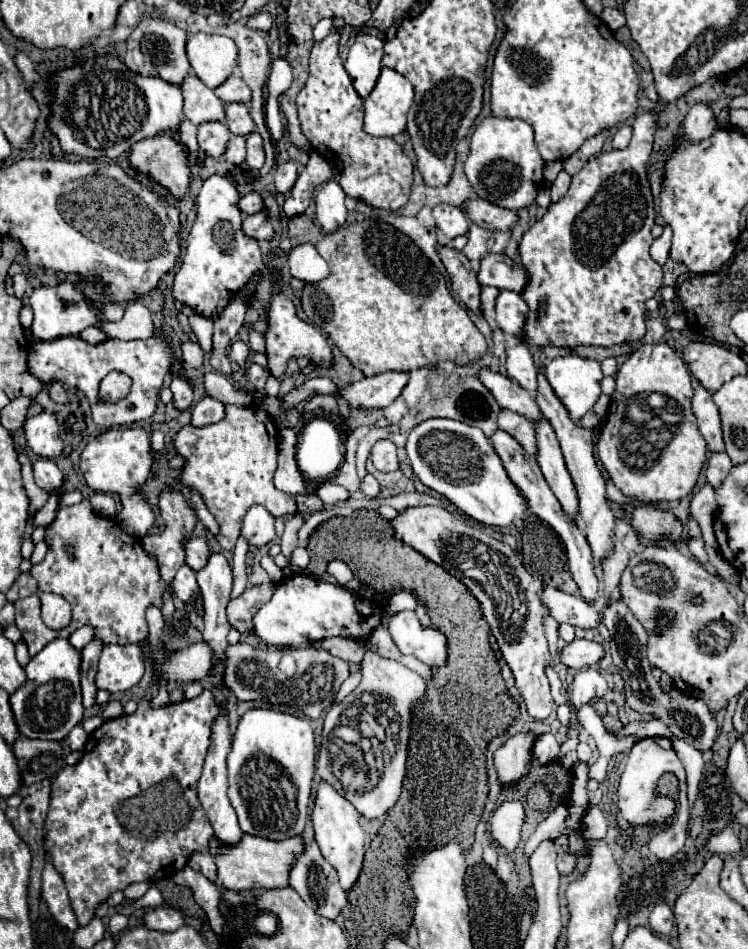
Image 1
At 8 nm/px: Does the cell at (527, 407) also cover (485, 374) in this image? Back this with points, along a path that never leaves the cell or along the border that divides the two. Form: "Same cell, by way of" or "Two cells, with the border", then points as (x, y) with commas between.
Same cell, by way of (506, 396)

